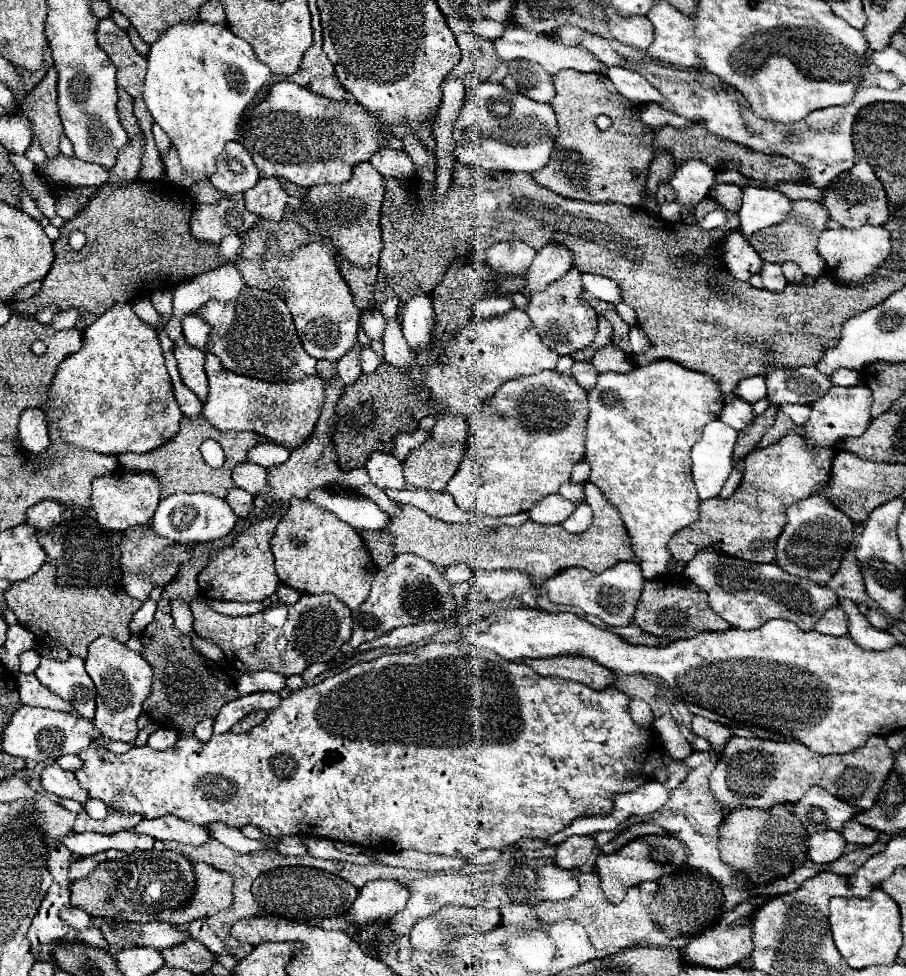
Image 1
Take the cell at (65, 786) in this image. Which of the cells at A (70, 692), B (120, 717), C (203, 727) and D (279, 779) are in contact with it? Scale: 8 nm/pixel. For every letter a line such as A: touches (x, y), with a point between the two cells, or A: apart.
A: apart
B: apart
C: apart
D: touches (81, 785)

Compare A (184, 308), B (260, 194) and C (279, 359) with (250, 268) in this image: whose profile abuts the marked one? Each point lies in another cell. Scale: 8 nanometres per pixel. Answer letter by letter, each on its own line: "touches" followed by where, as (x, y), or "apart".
A: touches (239, 272)
B: touches (270, 221)
C: touches (287, 306)

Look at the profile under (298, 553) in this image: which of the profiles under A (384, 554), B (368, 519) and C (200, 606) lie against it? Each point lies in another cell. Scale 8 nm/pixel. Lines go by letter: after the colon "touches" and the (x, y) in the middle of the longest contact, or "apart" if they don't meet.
A: touches (374, 538)
B: touches (341, 519)
C: touches (331, 594)

